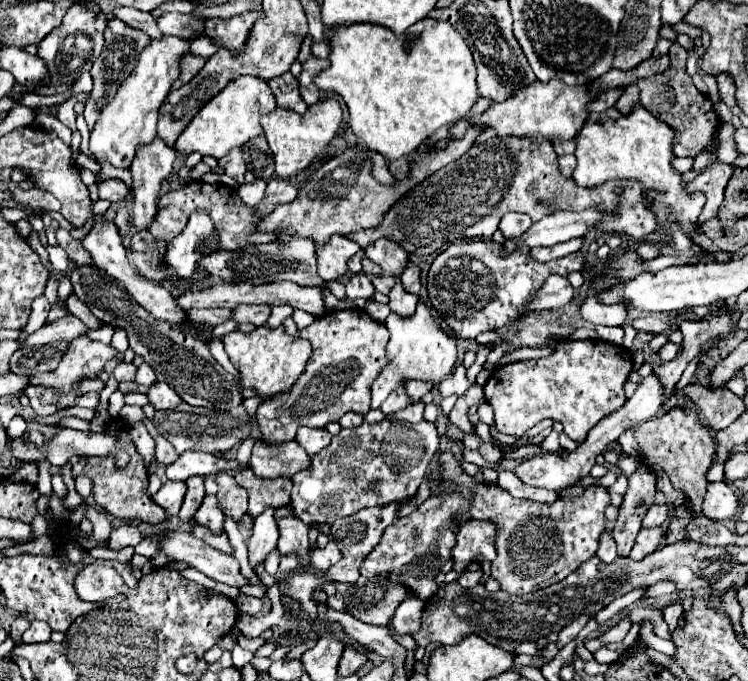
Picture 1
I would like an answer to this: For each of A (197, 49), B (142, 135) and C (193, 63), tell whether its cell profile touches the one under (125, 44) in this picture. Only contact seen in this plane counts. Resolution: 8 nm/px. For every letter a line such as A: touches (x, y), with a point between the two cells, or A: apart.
A: apart
B: touches (130, 73)
C: apart

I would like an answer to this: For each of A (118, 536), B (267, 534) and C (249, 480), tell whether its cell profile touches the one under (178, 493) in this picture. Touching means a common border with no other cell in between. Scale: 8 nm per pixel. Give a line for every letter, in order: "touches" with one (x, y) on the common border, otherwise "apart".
A: apart
B: apart
C: apart

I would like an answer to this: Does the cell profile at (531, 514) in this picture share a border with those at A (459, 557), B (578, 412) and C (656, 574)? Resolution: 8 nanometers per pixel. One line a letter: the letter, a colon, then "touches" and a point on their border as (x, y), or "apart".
A: touches (494, 535)
B: apart
C: touches (548, 585)

